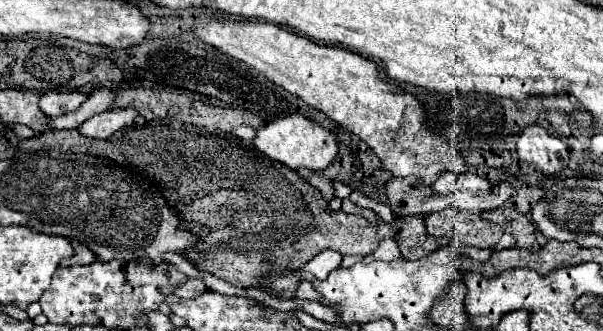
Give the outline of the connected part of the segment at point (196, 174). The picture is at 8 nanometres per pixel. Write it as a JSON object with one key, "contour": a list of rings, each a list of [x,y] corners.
{"contour":[[[158,119],[138,127],[128,127],[126,131],[116,131],[108,139],[90,139],[80,135],[78,129],[66,131],[50,131],[32,139],[24,139],[18,145],[24,151],[64,151],[64,153],[86,153],[94,157],[110,159],[118,165],[130,165],[146,173],[148,181],[156,185],[162,197],[168,201],[170,209],[176,209],[176,215],[182,219],[180,229],[190,231],[192,235],[200,237],[192,247],[184,249],[184,259],[194,263],[194,267],[202,273],[212,273],[234,287],[246,289],[256,287],[268,293],[266,277],[268,273],[280,271],[296,271],[306,265],[318,253],[332,249],[342,255],[370,255],[376,251],[382,239],[396,239],[400,253],[404,259],[414,261],[420,259],[448,243],[448,239],[428,235],[424,227],[424,217],[408,215],[396,217],[392,223],[384,223],[378,219],[370,223],[362,215],[348,215],[344,211],[328,211],[328,203],[322,199],[320,191],[314,189],[308,181],[304,181],[296,171],[290,167],[276,163],[256,151],[250,143],[238,141],[232,133],[212,135],[204,127],[188,125],[174,119]]]}

